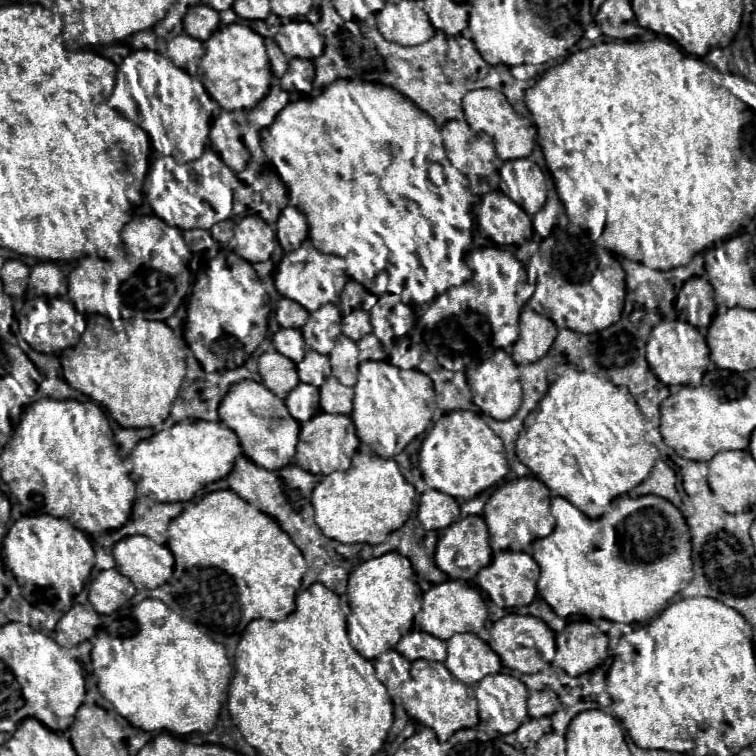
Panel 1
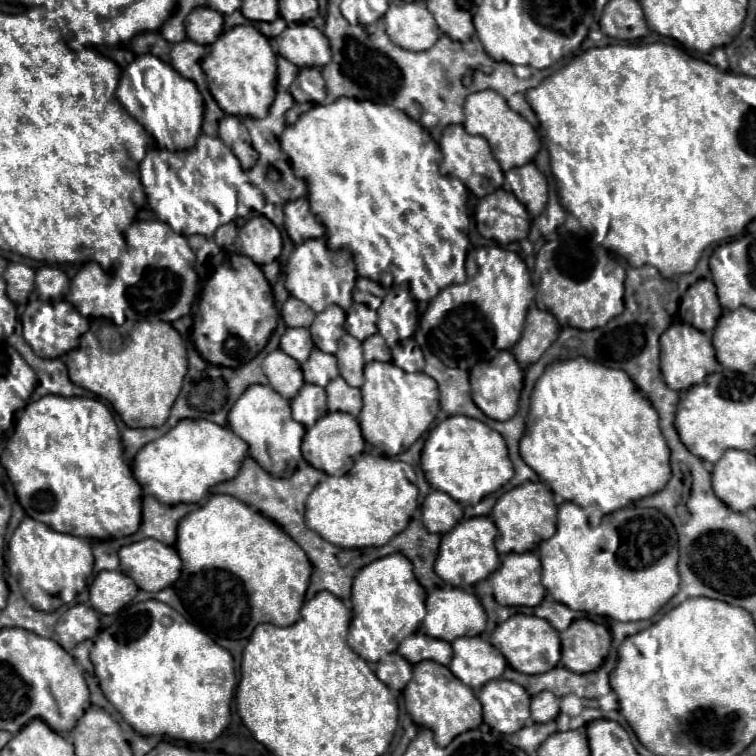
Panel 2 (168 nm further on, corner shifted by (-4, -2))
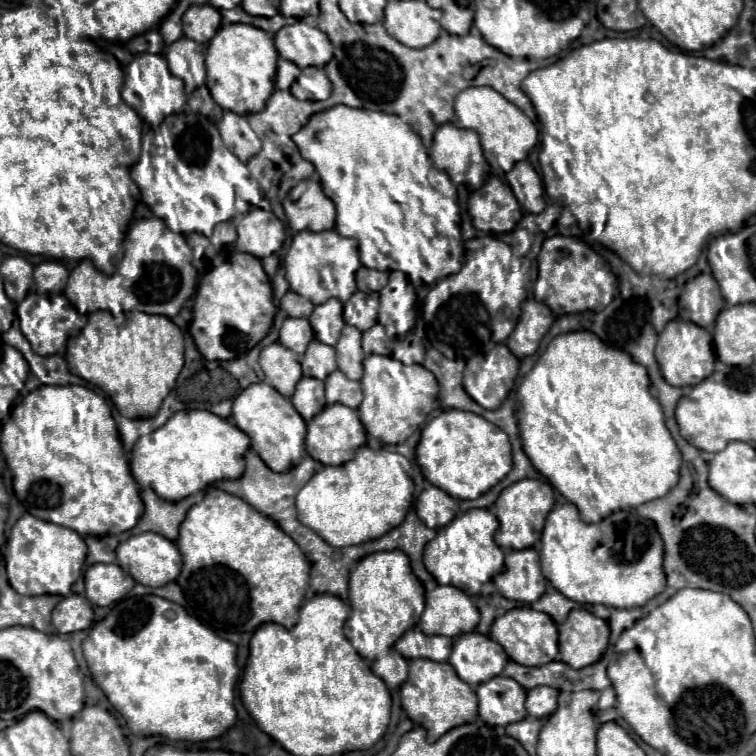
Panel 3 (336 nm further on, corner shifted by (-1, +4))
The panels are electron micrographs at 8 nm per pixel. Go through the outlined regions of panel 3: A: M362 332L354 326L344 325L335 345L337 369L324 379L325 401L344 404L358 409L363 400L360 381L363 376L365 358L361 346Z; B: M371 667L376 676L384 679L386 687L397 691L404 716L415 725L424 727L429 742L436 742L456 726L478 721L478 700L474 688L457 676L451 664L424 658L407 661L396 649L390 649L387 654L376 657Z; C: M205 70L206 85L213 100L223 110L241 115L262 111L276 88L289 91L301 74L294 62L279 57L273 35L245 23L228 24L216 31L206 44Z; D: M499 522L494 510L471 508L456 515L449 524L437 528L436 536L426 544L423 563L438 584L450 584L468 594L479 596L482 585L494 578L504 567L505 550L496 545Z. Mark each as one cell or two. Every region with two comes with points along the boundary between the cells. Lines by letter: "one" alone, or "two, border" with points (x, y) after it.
A: two, border (336, 369), (339, 369), (350, 379), (358, 381)
B: two, border (409, 661), (407, 678), (398, 687), (397, 691)
C: two, border (279, 57), (276, 60), (274, 76), (274, 85), (276, 87)
D: one

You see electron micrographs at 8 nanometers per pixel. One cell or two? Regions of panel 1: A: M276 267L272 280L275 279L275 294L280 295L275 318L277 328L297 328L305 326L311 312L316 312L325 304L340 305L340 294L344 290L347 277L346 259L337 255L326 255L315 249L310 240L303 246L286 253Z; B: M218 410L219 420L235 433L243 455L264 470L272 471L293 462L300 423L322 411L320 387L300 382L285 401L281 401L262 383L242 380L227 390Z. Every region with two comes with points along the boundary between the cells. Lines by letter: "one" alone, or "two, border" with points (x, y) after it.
A: two, border (280, 297), (284, 296), (293, 299), (309, 313)
B: two, border (284, 401), (286, 411), (300, 422)

